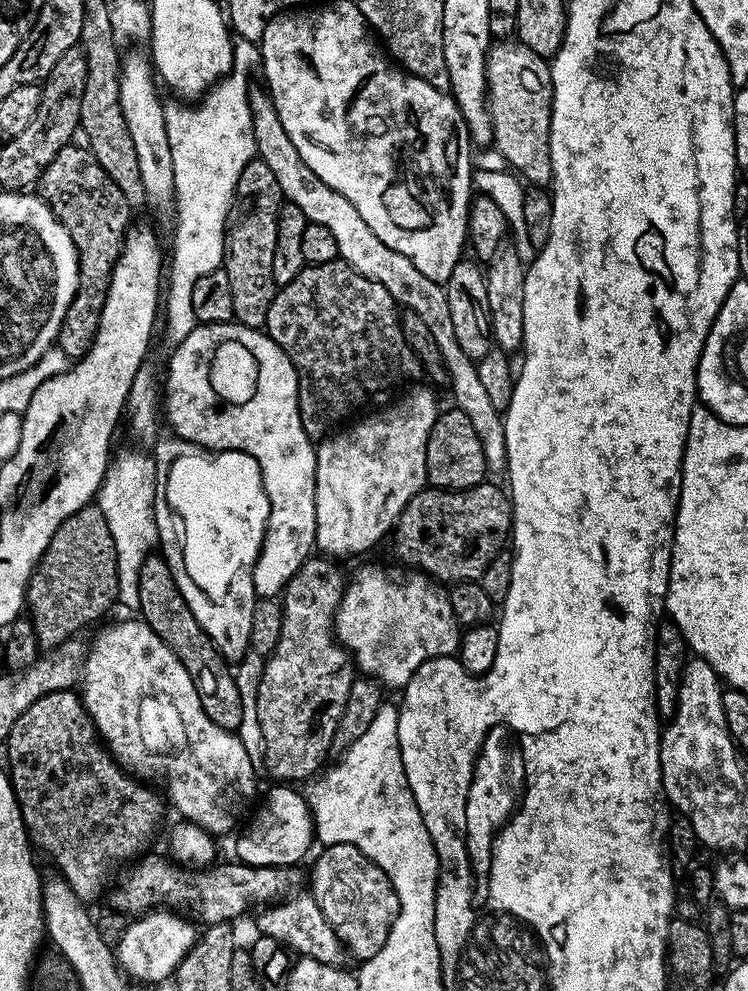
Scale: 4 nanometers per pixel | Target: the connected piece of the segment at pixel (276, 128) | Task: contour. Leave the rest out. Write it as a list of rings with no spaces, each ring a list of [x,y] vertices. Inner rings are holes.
[[[251,89],[248,96],[257,155],[273,171],[285,199],[298,206],[306,214],[310,224],[329,228],[330,234],[334,234],[334,242],[338,242],[340,259],[345,264],[358,270],[358,274],[386,286],[386,290],[390,290],[390,294],[396,299],[397,305],[414,310],[414,314],[419,314],[422,322],[426,322],[426,330],[434,334],[434,342],[438,342],[438,350],[442,350],[442,362],[446,362],[448,371],[448,384],[450,389],[452,388],[453,398],[456,399],[453,400],[455,407],[461,408],[470,418],[478,434],[478,442],[482,442],[487,471],[503,473],[508,463],[504,418],[501,409],[496,408],[494,402],[490,402],[482,381],[478,379],[474,361],[462,350],[462,346],[458,346],[454,322],[450,319],[450,302],[445,285],[439,280],[426,278],[426,274],[422,274],[422,270],[418,270],[418,266],[414,266],[414,262],[410,262],[406,254],[390,250],[390,246],[386,246],[386,242],[382,242],[382,238],[378,238],[378,234],[374,234],[374,230],[366,226],[362,214],[354,210],[352,203],[342,194],[338,194],[338,190],[322,182],[322,178],[318,178],[318,174],[314,174],[306,166],[295,149],[294,142],[291,142],[286,134],[272,99],[265,89]]]

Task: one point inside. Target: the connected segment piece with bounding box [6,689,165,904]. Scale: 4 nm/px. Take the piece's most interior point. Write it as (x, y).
(80, 806)

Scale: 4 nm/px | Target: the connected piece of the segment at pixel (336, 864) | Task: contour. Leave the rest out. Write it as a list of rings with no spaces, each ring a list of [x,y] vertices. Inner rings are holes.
[[[352,843],[329,844],[322,851],[312,876],[310,872],[310,894],[339,940],[345,944],[345,951],[358,962],[369,960],[386,944],[392,920],[400,909],[398,896],[394,894],[389,876]]]

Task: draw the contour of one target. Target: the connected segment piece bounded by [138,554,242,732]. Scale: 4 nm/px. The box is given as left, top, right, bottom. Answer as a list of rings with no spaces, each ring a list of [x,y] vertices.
[[[150,554],[142,562],[142,570],[138,578],[139,615],[144,623],[150,626],[150,630],[154,630],[154,634],[158,634],[158,638],[162,638],[162,642],[166,642],[166,646],[170,646],[170,650],[176,655],[178,662],[182,662],[182,666],[186,666],[186,674],[190,674],[190,678],[194,682],[194,690],[198,690],[202,710],[206,710],[206,718],[210,718],[210,722],[214,722],[214,726],[222,726],[222,730],[236,732],[242,722],[242,698],[238,694],[233,669],[230,667],[229,661],[225,660],[221,652],[216,649],[214,642],[210,642],[206,630],[202,630],[202,626],[198,626],[198,618],[194,618],[190,606],[186,606],[186,598],[182,598],[182,590],[178,590],[178,582],[174,582],[172,577],[172,564],[156,555]]]

